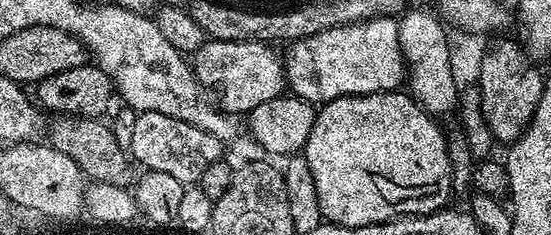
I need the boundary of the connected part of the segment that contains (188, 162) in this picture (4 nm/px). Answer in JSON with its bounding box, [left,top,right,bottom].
[128,111,224,187]

